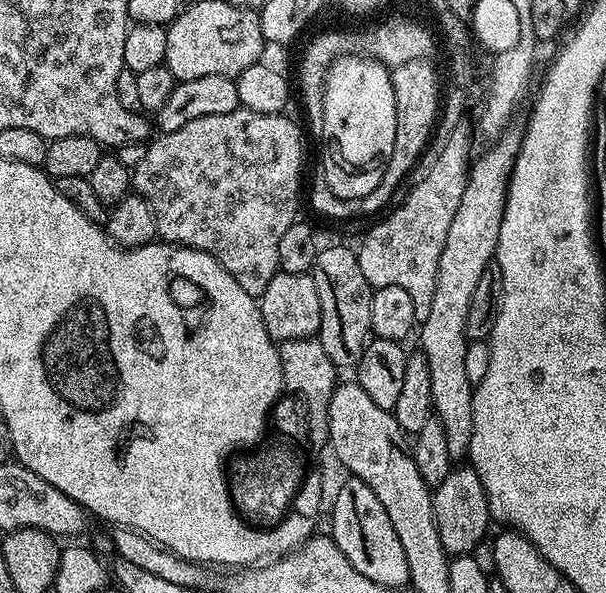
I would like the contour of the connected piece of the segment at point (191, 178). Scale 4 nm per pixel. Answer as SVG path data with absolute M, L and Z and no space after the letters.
M240 106L231 113L215 113L215 117L198 117L196 121L187 121L187 125L183 125L183 129L158 134L158 139L154 138L146 146L143 161L139 161L139 165L132 168L131 171L132 190L136 194L142 195L151 205L157 222L158 236L166 243L199 249L203 253L215 257L215 261L219 261L219 265L223 265L223 269L227 269L227 273L231 273L235 277L235 281L239 281L239 285L243 285L245 292L254 297L261 296L267 289L267 285L271 285L271 277L277 275L279 240L283 238L283 233L287 233L287 229L291 229L291 225L298 222L299 219L297 194L301 191L301 166L305 163L305 143L301 140L300 125L295 120L288 119L287 116L288 114L285 113L260 115L251 109Z

